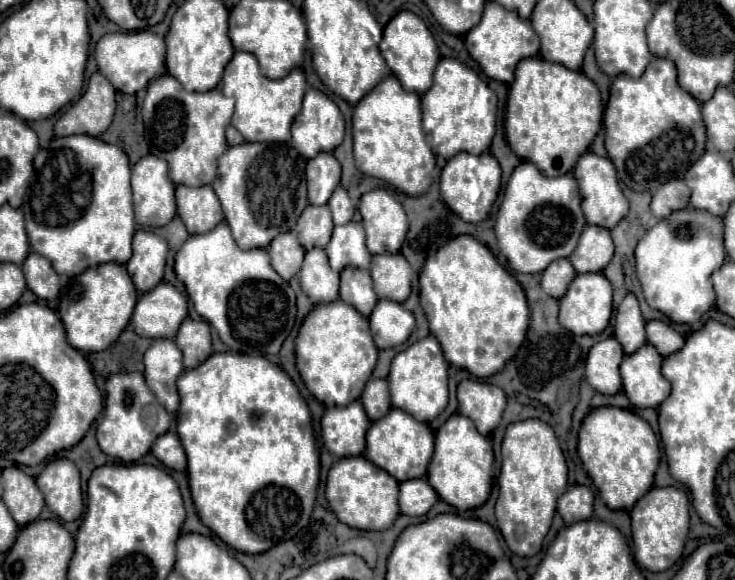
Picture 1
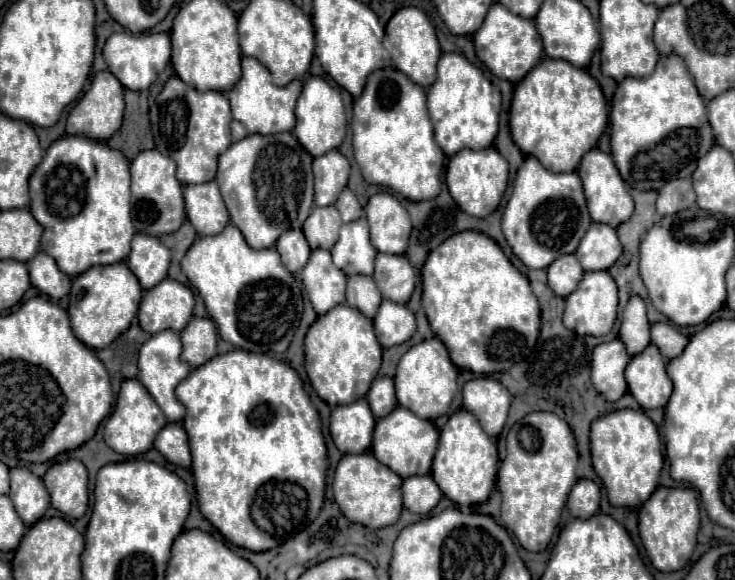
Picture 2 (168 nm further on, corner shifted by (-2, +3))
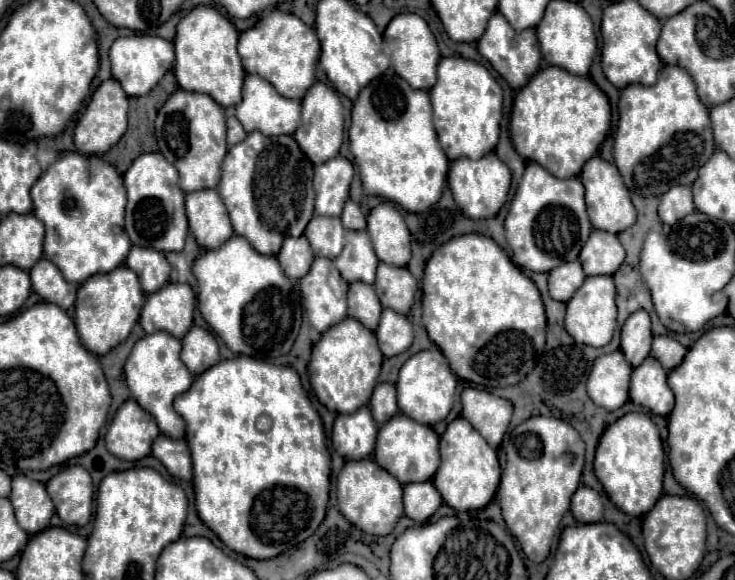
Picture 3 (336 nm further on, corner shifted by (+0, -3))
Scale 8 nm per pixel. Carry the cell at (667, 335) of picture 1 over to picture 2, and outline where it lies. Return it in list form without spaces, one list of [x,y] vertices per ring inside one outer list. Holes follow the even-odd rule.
[[[655,323],[651,327],[651,343],[659,347],[665,359],[673,359],[683,353],[689,339],[669,323]]]

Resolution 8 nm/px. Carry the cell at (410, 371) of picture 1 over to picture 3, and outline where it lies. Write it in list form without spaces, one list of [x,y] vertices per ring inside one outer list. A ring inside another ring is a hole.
[[[437,347],[427,349],[427,351],[419,351],[417,355],[409,357],[399,371],[397,405],[403,415],[407,415],[423,425],[435,425],[449,415],[457,383],[459,383],[457,375],[449,369],[445,355]]]

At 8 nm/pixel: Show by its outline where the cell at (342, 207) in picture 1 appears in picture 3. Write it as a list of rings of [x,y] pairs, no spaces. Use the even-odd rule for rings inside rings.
[[[347,199],[347,205],[343,207],[341,221],[345,229],[365,229],[365,215],[361,213],[359,205],[351,199]]]

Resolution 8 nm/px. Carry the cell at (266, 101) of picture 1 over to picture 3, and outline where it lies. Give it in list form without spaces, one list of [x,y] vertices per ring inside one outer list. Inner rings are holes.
[[[249,73],[245,75],[243,99],[241,103],[235,105],[235,115],[247,133],[261,131],[263,135],[293,135],[295,129],[299,127],[299,109],[301,101],[281,97],[269,81],[263,81],[263,77]]]

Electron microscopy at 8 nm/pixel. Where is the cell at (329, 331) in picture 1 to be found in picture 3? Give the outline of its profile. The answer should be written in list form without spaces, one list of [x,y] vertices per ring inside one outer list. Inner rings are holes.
[[[353,317],[339,321],[321,335],[321,339],[313,345],[311,359],[307,365],[309,381],[319,397],[319,401],[333,413],[353,413],[355,409],[369,403],[373,387],[377,383],[377,375],[381,371],[383,355],[379,351],[375,333]]]

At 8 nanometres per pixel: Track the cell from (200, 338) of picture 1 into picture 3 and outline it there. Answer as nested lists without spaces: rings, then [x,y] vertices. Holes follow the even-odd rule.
[[[193,325],[183,337],[181,361],[193,375],[201,375],[209,367],[213,367],[219,361],[219,347],[215,337],[207,329]]]

